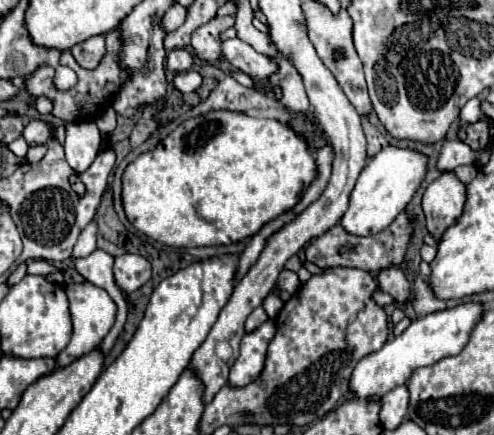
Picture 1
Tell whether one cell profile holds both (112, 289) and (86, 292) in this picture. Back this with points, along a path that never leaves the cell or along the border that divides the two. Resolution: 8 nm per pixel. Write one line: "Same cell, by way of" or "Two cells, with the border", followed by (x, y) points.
Two cells, with the border (84, 281), (91, 282), (91, 284), (106, 290), (118, 308), (114, 326), (109, 330), (107, 336), (103, 338), (100, 347)

